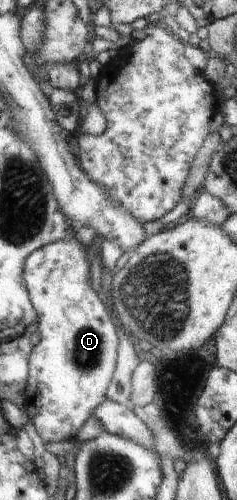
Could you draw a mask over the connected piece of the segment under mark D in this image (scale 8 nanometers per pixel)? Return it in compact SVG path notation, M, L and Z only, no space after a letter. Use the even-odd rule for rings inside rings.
M77 227L73 238L57 240L41 247L27 258L24 280L31 294L32 304L39 314L39 343L33 347L28 360L27 387L25 388L25 412L35 425L45 444L61 442L75 437L77 431L93 416L93 412L107 398L116 364L119 359L119 337L117 328L107 318L107 308L93 292L89 280L89 260L85 248L77 242Z

